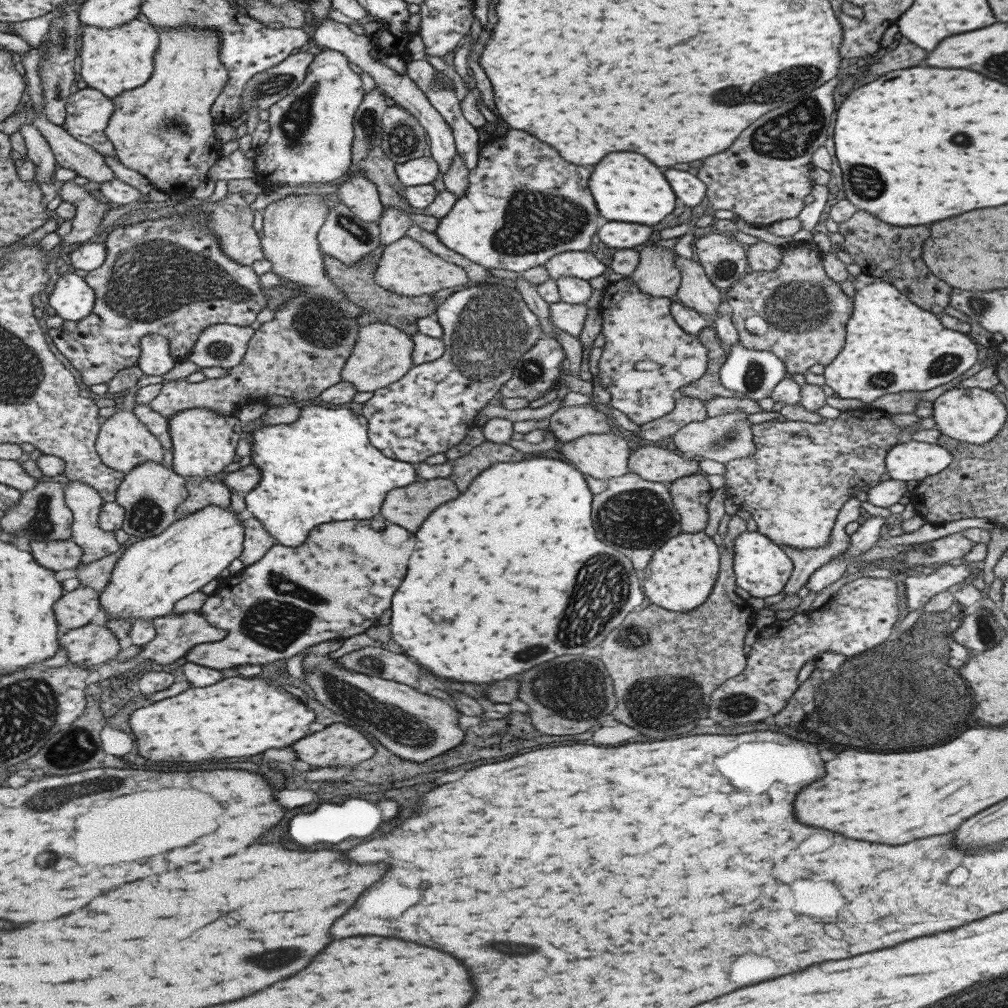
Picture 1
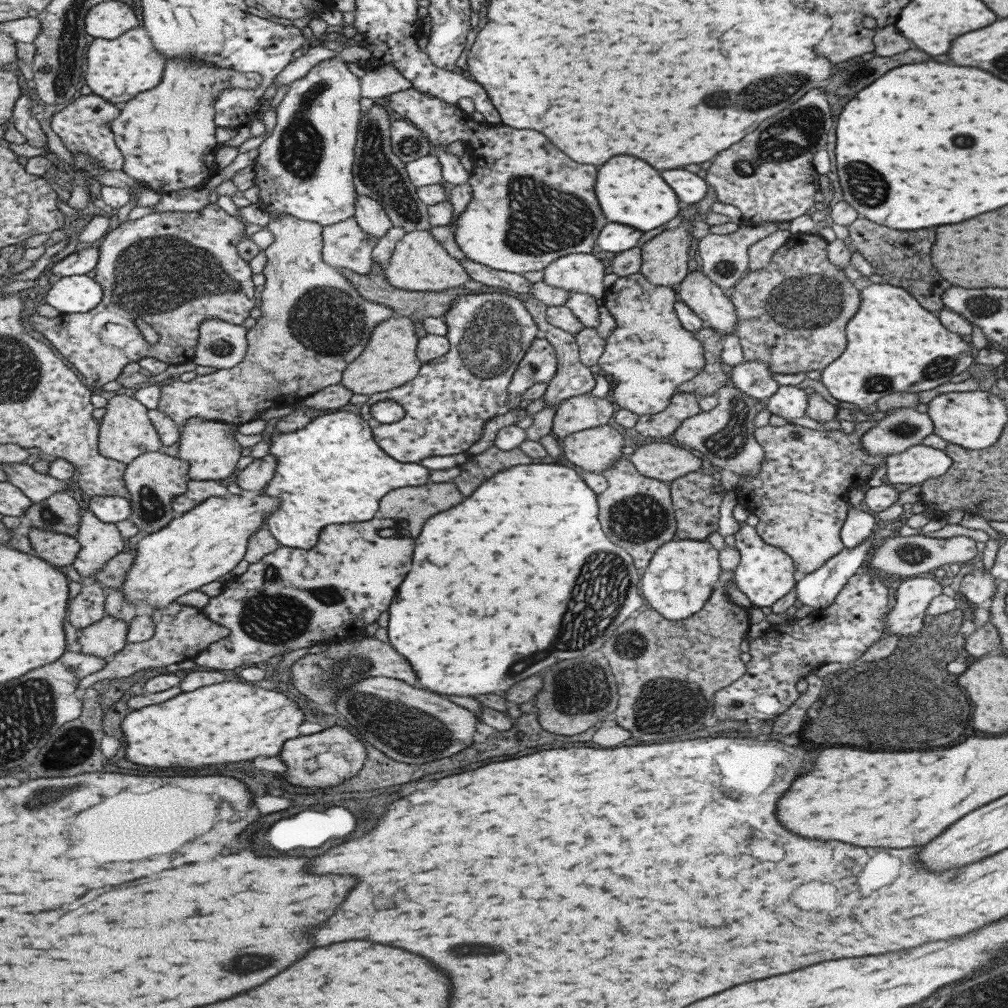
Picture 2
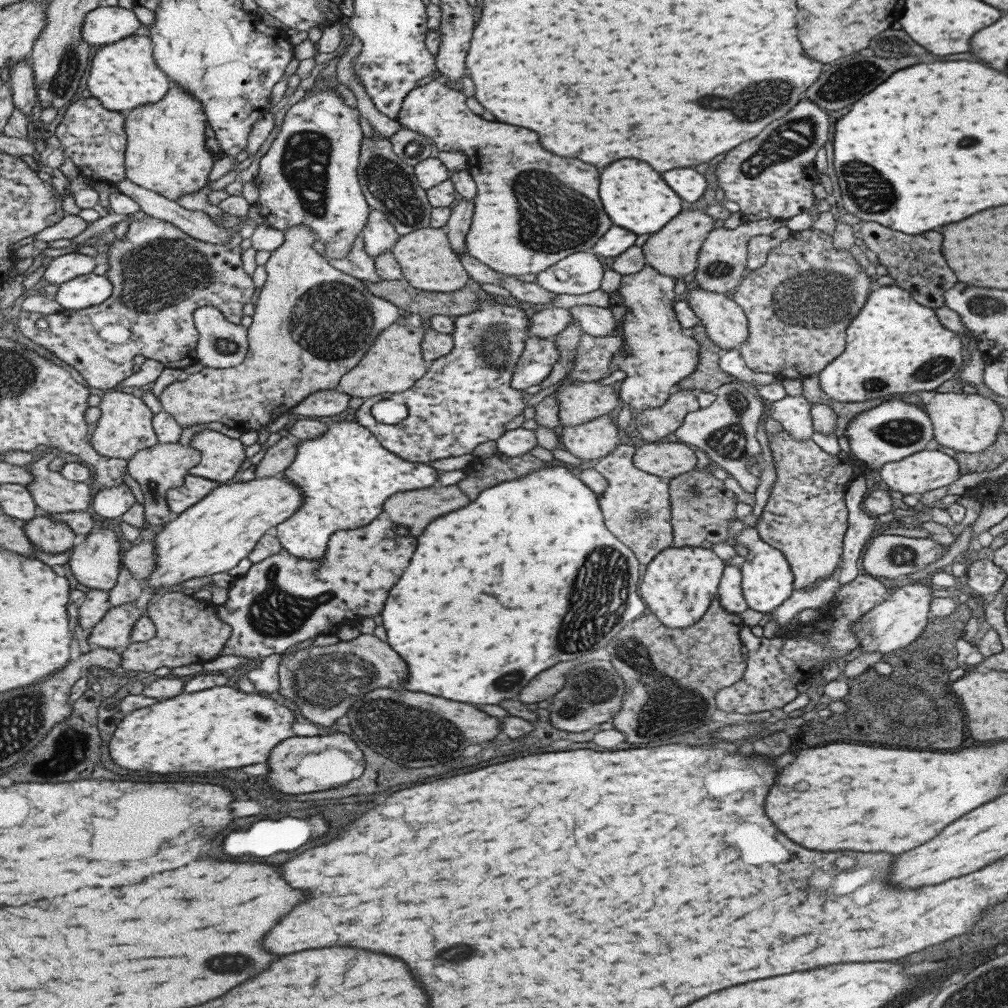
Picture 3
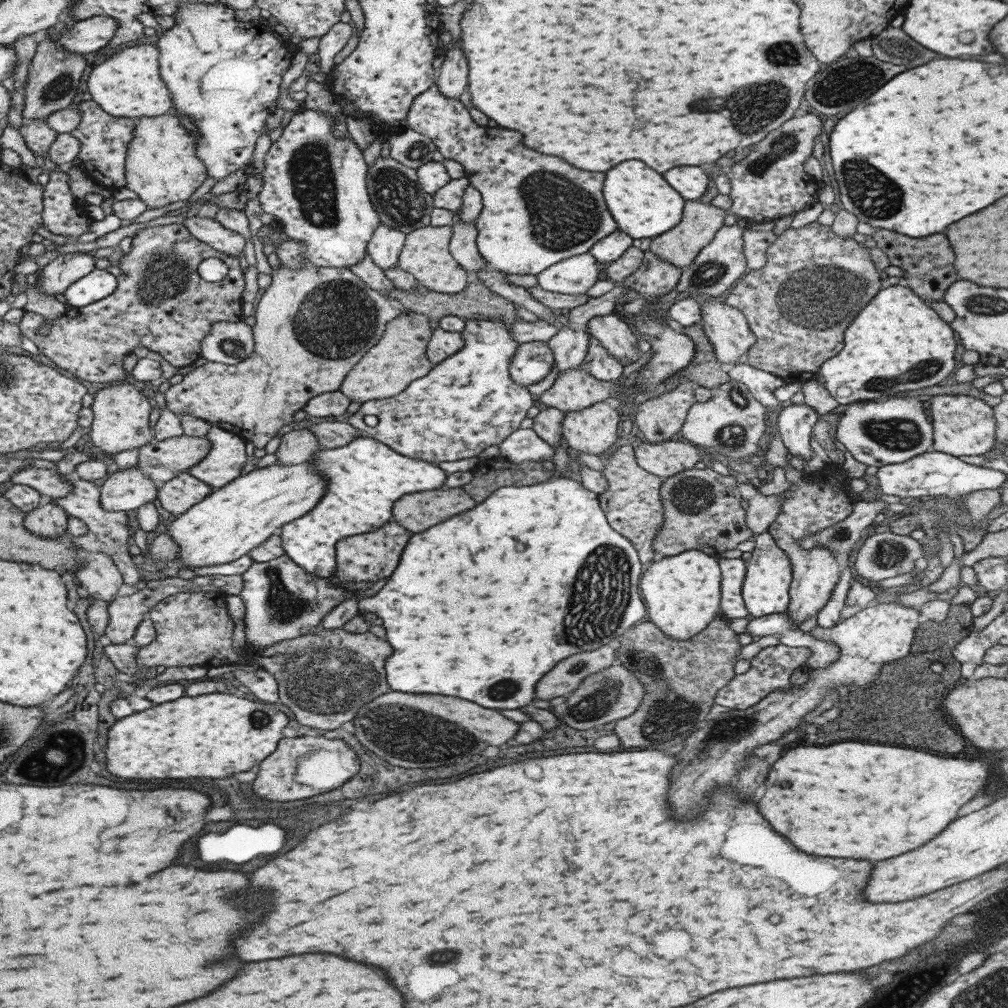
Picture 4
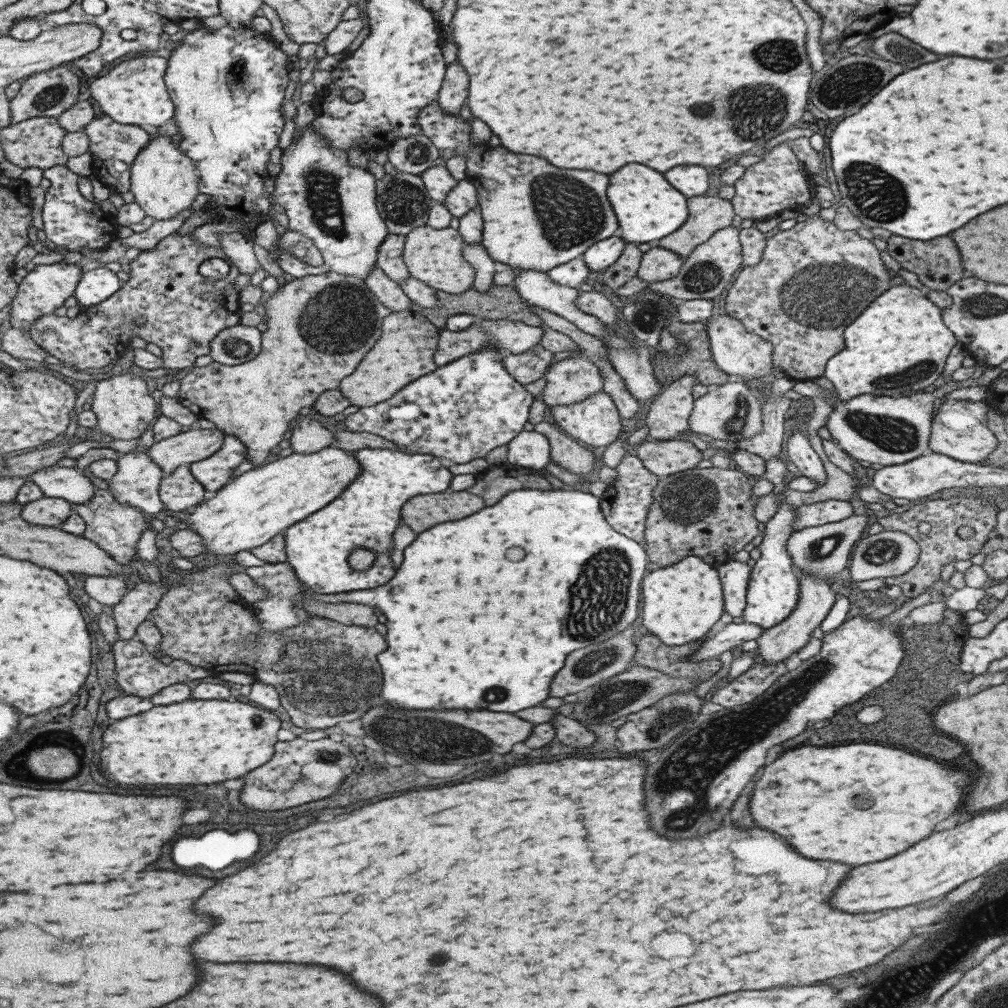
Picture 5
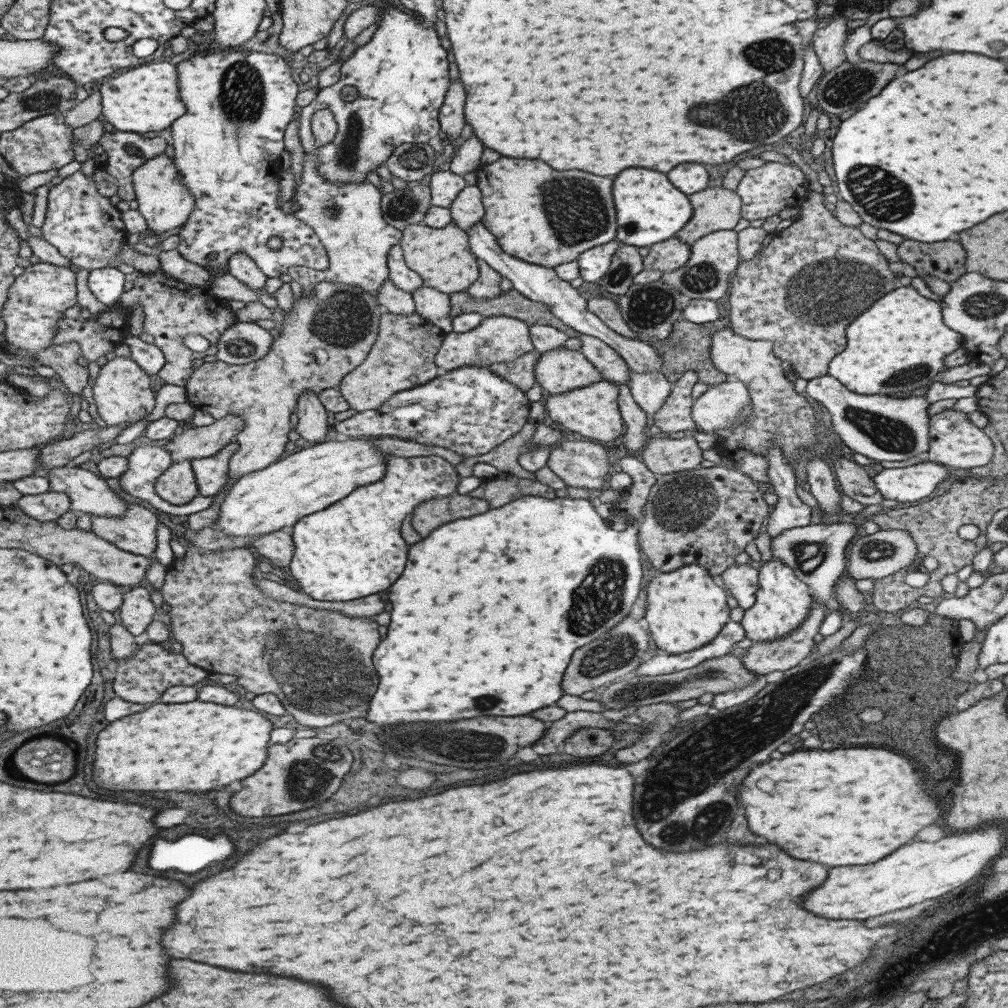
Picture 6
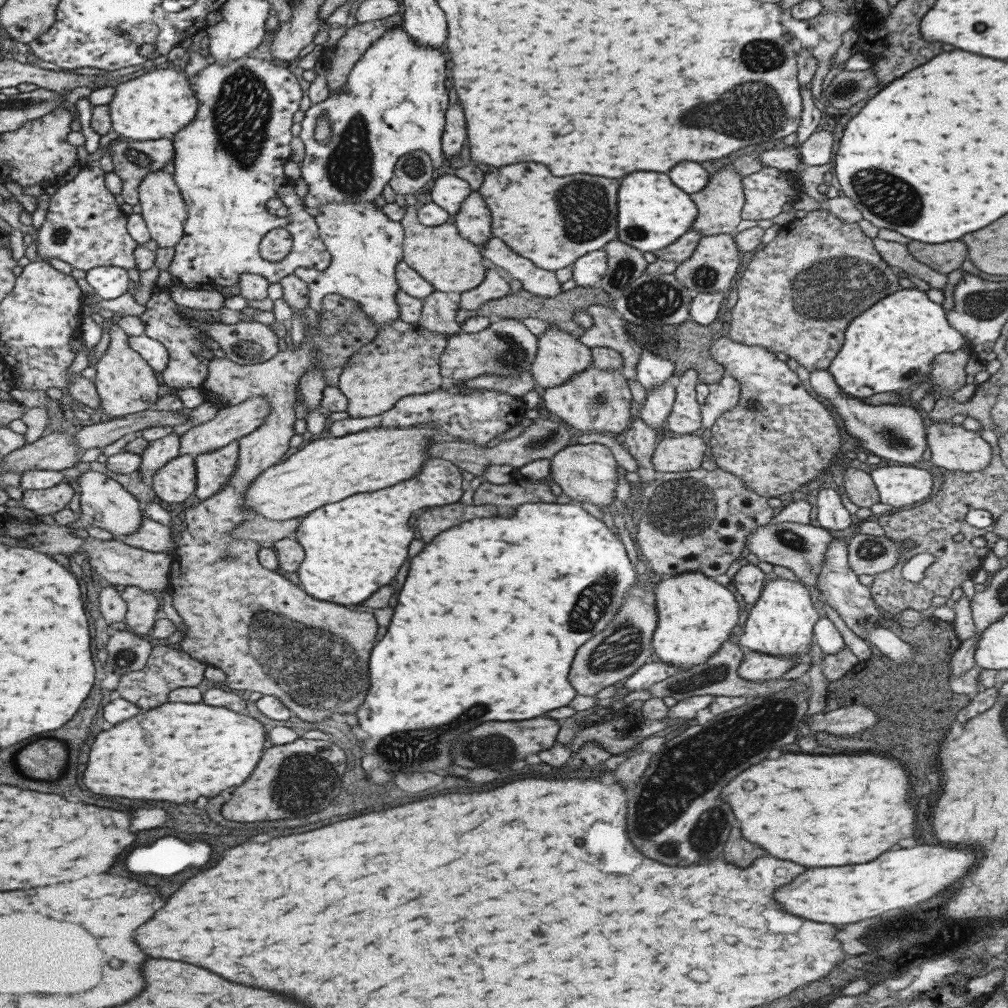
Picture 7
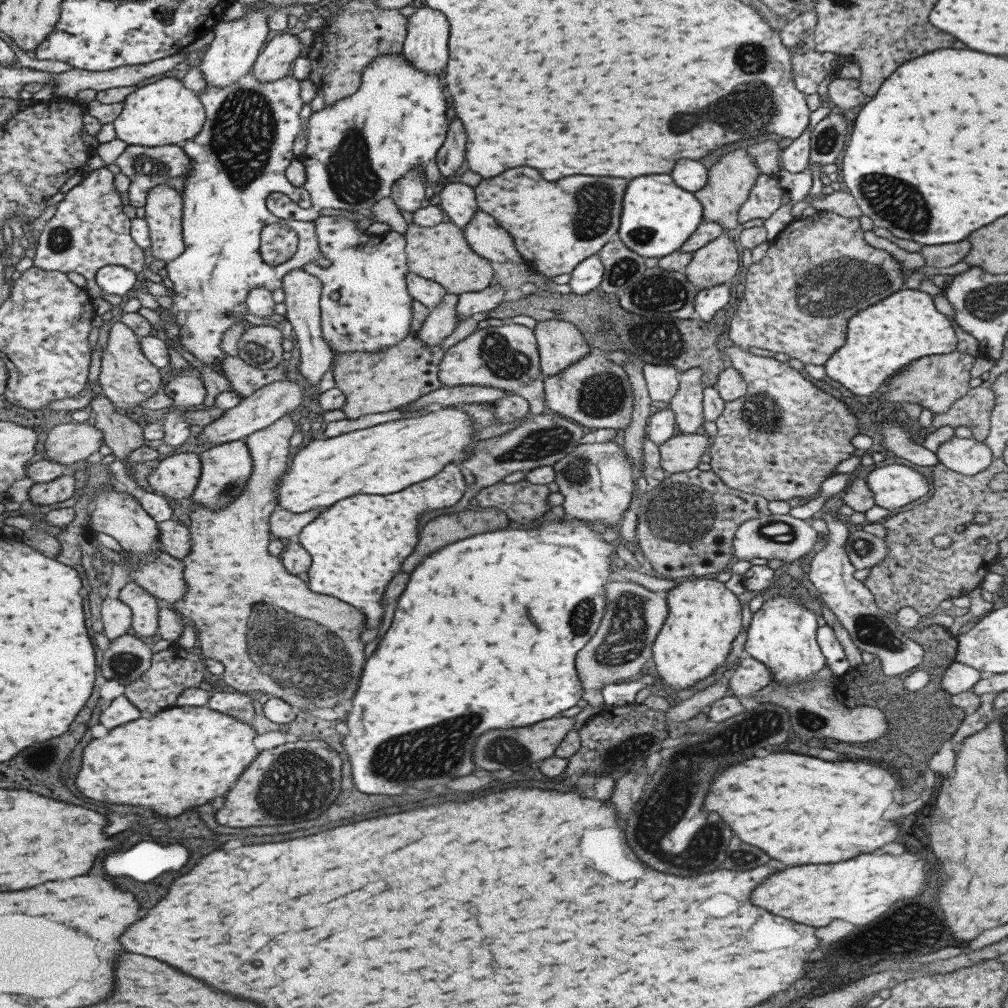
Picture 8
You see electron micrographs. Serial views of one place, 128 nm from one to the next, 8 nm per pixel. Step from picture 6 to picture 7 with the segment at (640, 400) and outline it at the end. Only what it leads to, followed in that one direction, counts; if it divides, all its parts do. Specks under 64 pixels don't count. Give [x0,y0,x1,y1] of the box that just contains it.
[637,380,675,438]

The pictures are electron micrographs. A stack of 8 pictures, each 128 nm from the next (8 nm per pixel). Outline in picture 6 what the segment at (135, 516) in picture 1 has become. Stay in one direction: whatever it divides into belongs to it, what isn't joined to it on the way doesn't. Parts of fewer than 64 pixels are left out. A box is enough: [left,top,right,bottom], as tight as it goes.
[164,413,244,463]

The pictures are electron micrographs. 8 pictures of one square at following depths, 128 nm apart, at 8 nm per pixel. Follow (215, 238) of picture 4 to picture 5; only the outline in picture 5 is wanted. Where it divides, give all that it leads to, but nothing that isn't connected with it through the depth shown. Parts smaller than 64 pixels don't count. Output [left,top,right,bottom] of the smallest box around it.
[219,233,261,277]

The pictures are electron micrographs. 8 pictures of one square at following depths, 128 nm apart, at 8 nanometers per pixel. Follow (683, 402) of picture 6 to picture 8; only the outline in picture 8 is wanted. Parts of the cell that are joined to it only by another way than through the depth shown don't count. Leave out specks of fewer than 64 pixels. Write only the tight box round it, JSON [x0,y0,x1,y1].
[668,367,706,433]

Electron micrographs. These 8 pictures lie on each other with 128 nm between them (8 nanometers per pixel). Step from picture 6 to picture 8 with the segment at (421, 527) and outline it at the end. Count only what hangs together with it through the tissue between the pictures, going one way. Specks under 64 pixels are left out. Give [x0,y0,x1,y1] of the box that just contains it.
[402,508,511,572]

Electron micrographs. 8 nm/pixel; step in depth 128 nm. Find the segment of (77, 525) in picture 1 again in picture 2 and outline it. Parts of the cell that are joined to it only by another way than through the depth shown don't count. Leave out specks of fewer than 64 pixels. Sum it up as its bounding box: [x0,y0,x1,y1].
[73,506,124,583]

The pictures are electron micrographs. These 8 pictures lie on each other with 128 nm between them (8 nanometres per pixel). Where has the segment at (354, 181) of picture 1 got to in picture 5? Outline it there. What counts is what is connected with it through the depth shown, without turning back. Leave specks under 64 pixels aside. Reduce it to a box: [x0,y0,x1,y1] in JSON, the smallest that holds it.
[377,233,411,284]

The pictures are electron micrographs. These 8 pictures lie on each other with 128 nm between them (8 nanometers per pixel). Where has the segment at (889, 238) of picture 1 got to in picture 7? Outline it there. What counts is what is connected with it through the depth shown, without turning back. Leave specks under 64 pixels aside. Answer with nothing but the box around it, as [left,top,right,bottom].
[906,240,968,275]

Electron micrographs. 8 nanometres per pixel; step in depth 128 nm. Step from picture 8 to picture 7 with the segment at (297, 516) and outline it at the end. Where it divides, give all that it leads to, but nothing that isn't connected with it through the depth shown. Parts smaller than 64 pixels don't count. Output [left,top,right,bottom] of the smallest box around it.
[230,515,302,548]

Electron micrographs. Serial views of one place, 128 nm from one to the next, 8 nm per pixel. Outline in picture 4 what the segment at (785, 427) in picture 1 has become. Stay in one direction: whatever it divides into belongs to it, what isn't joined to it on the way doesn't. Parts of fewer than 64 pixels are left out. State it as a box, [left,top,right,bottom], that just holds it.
[768,452,855,630]

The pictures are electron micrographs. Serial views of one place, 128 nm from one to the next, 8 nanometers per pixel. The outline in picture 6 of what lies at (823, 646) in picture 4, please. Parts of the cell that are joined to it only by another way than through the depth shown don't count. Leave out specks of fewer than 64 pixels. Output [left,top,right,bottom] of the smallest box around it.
[636,620,746,676]

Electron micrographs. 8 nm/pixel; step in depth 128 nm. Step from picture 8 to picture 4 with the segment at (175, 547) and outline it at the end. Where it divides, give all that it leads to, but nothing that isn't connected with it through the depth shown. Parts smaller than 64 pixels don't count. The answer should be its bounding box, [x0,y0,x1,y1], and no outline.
[44,476,142,585]

